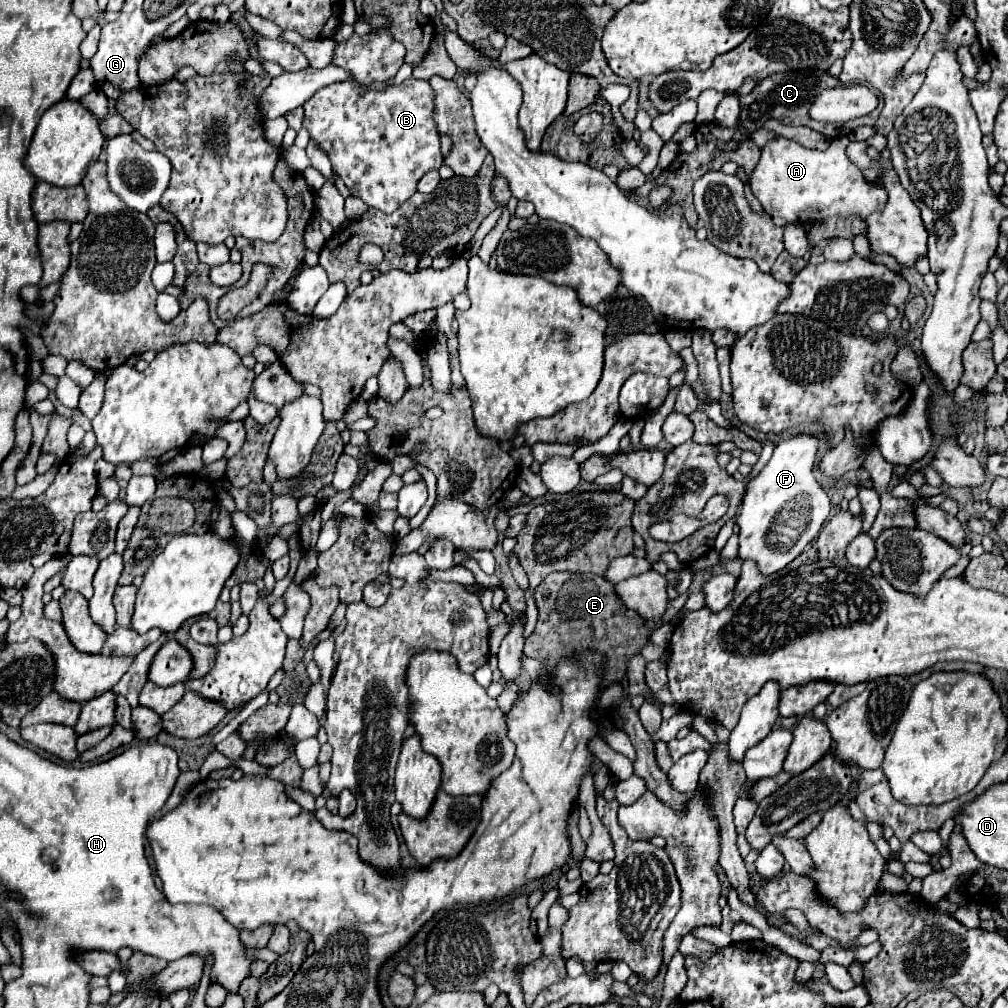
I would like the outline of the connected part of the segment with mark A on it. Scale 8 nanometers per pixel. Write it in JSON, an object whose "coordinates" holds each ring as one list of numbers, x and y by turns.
{"coordinates":[[847,136,832,140,827,151,807,149,787,137,773,137,761,149,761,159,751,173,751,191,771,217,783,217,789,223,819,223,829,217,861,217,883,209,887,193,881,185,871,185,846,155]]}

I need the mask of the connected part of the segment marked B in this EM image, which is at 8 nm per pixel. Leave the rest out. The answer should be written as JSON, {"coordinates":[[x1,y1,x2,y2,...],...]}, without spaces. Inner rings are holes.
{"coordinates":[[411,77,387,91,334,83,321,88,303,107,303,127,325,149,347,189,383,213,393,213,417,191,419,179,429,169,443,165,433,121,433,89,427,81]]}

